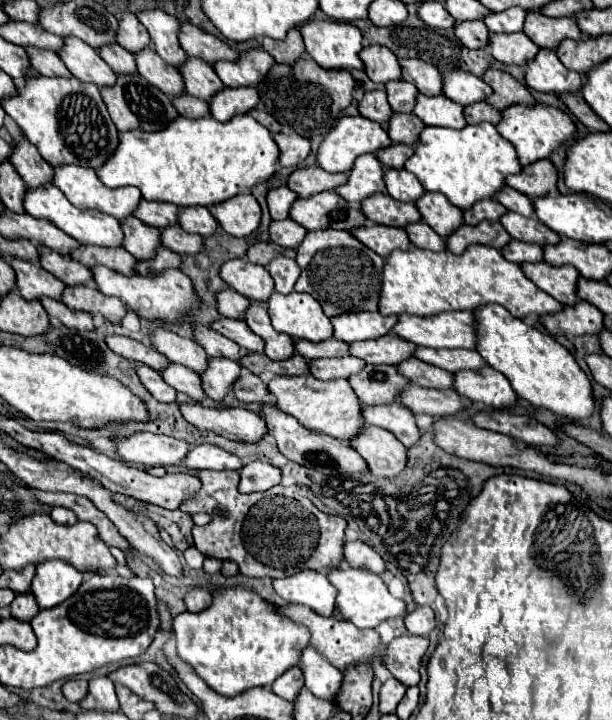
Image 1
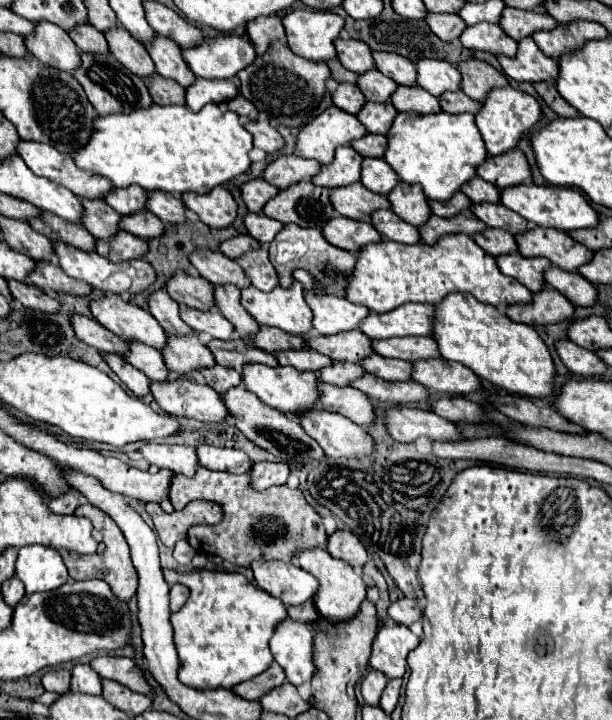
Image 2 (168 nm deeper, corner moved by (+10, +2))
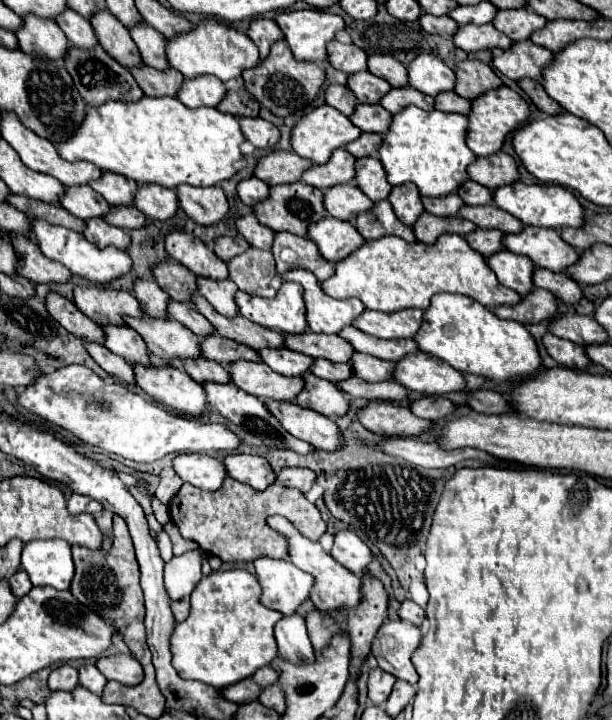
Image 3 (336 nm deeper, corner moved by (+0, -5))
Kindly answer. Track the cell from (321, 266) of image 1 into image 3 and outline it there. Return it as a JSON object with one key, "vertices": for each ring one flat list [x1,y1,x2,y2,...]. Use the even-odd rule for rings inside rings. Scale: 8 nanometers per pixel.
{"vertices":[[276,232,274,234,272,254,276,258,278,276,284,274,286,270,298,268,298,266,312,270,318,280,326,280,334,274,334,264,322,260,314,242,310,242,308,238,294,236,290,232]]}

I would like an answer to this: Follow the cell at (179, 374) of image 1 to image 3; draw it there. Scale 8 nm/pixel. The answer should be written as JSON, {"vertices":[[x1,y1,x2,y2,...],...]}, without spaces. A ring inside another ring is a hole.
{"vertices":[[116,324,102,326,102,332,104,332,104,346,108,350,122,356,130,364,136,364,136,362,146,366,150,364,146,344,142,336,138,336,138,332,134,332,128,326,116,326]]}

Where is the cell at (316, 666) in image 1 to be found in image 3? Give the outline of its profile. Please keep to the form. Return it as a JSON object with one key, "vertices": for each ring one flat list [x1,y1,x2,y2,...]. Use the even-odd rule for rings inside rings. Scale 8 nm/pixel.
{"vertices":[[294,612,294,616,284,616,274,626,274,636,278,642,278,654,288,662,314,662,314,648,310,644,304,618]]}

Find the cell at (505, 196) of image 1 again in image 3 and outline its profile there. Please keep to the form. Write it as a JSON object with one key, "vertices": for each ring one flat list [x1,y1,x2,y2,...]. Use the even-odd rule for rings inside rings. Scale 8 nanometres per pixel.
{"vertices":[[468,180,466,184,462,184,462,188,458,188,458,194,466,204,472,204,472,206,488,204,492,200,492,192,474,180]]}

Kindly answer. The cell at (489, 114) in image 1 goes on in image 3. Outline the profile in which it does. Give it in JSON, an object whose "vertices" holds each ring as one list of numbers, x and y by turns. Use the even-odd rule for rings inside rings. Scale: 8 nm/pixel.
{"vertices":[[440,92,434,98,434,108,442,112,458,112,458,114,468,114,470,112,470,100,460,98,456,92]]}

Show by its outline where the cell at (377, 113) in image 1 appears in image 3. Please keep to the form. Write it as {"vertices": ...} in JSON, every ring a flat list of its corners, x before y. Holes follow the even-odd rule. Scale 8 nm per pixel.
{"vertices":[[330,84,324,90,324,100,328,102,328,106,340,110,346,116,350,116,354,112,354,106,358,104,356,96,346,86,338,86,338,84]]}

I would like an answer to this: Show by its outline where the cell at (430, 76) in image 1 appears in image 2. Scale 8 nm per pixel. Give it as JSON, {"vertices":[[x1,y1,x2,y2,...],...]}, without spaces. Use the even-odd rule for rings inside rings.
{"vertices":[[372,53,376,69,386,77,394,79,398,85,418,85,416,83,416,65,398,53]]}

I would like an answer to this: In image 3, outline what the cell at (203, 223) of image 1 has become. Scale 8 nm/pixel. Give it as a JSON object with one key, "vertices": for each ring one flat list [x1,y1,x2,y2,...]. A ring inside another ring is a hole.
{"vertices":[[138,184,134,206,154,220,168,220,178,210,178,198,170,188,162,188,158,184]]}

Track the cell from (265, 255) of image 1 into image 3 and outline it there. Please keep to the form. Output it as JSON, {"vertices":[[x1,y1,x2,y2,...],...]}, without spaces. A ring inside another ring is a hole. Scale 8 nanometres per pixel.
{"vertices":[[220,236,214,240,214,254,224,262,232,260,236,254,246,252,246,248,250,248,250,244,242,236]]}

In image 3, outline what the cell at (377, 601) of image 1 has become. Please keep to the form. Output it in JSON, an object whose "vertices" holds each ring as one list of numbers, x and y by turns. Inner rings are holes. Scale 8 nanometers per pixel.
{"vertices":[[270,516,270,520,266,520,270,524,270,528,278,530,278,534,286,536,286,542,288,542,288,556,290,556,290,562,312,574,314,576,314,588,310,590,310,600,314,602,314,606,320,610,320,612,332,612,332,610,338,610,338,608,354,608,360,604,360,578,350,574,342,564,338,564,318,542,312,542,308,540,306,536,302,536,284,516]]}

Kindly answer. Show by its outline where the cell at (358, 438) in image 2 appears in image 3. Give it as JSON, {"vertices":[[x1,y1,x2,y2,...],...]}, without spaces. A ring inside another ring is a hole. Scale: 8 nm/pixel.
{"vertices":[[264,400,264,404,270,414,280,420,284,430,290,432,294,438,312,444,316,450,332,452,340,446,338,426,320,412,302,408,296,402,278,404,278,400]]}

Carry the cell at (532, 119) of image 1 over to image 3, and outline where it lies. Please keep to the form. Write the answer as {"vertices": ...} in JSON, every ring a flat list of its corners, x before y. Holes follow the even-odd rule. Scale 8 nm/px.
{"vertices":[[500,86,490,92,484,92,482,96,474,98,470,104,472,104,470,114,466,114,466,118,468,118,466,146,478,156,490,156,490,154,498,152,504,138,510,132,514,132,522,122,526,122,528,114,530,114,526,100,520,94,516,94,514,90,510,90,508,86]]}

